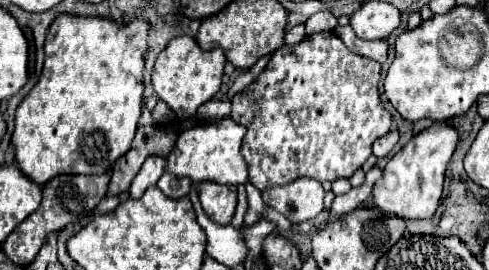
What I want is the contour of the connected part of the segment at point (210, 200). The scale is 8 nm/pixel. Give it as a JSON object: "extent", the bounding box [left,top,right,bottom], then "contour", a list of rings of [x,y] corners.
{"extent":[196,182,236,226],"contour":[[[200,182],[200,184],[196,184],[196,190],[198,190],[200,204],[202,204],[206,216],[220,226],[230,224],[234,210],[236,210],[236,186]]]}

